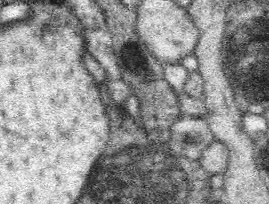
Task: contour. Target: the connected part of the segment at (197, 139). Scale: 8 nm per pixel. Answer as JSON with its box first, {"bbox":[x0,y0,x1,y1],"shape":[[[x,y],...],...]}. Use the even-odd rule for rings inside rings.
{"bbox":[165,114,214,161],"shape":[[[180,114],[170,126],[170,137],[165,145],[175,155],[198,161],[202,152],[214,139],[205,119]]]}

